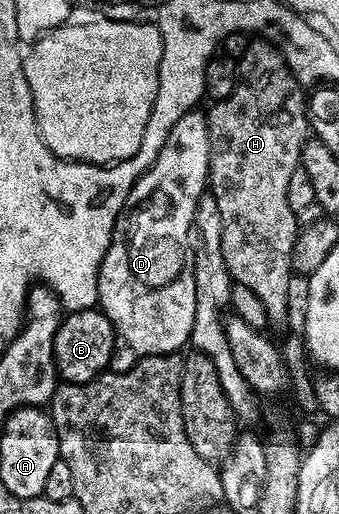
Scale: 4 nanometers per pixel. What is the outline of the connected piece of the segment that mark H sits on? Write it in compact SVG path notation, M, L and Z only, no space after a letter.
M263 38L252 39L248 49L245 50L244 56L237 63L239 66L239 84L233 90L233 94L229 94L229 98L224 100L214 101L210 105L211 109L206 109L205 112L207 129L209 130L209 142L211 143L211 149L209 150L209 170L211 171L209 192L217 202L217 210L221 210L221 250L225 258L225 266L229 270L232 281L249 286L249 289L253 290L253 293L261 298L261 303L265 306L265 312L271 322L276 322L276 320L283 322L287 319L289 280L293 275L291 255L294 252L295 238L301 229L300 222L295 221L298 220L297 214L289 206L289 178L293 178L295 171L300 168L303 146L309 139L309 104L305 99L304 85L296 80L276 45Z

